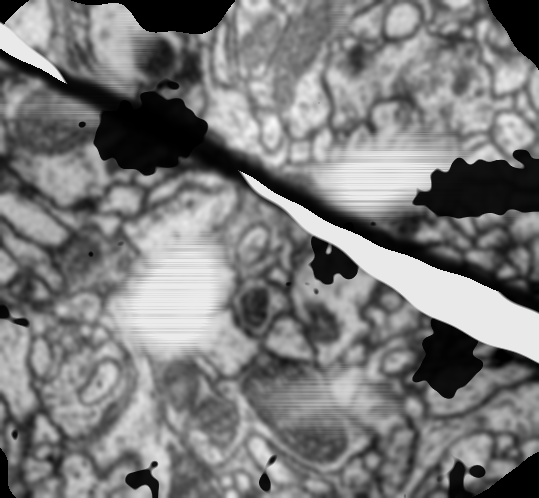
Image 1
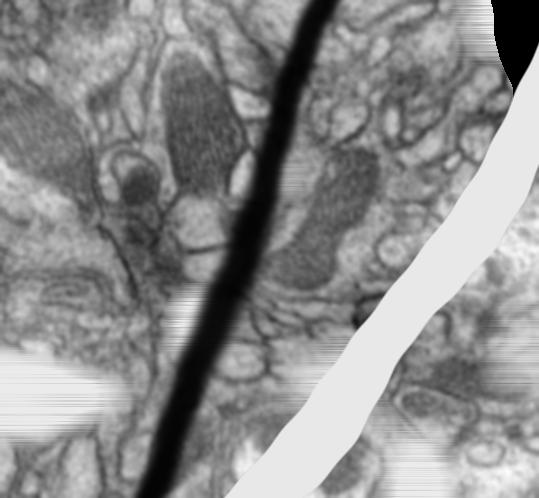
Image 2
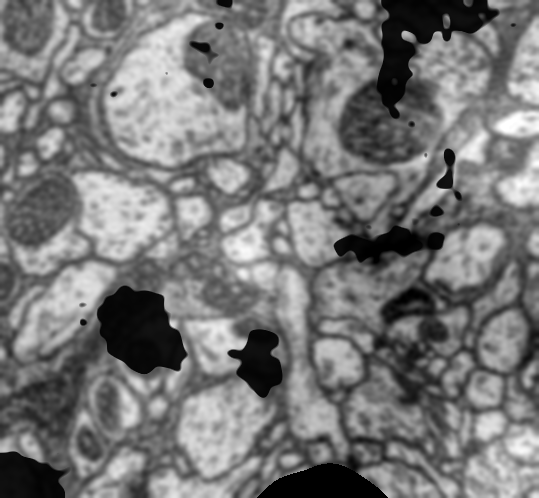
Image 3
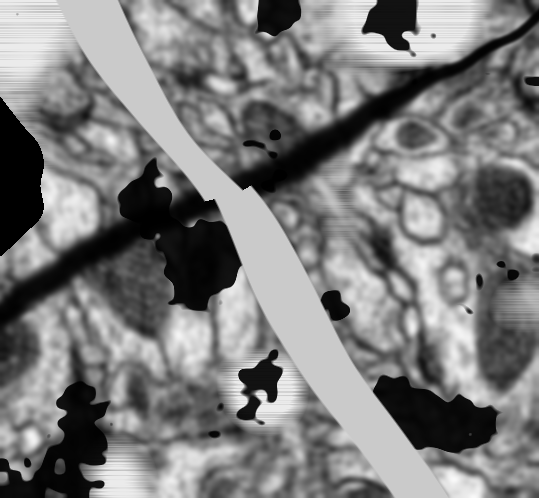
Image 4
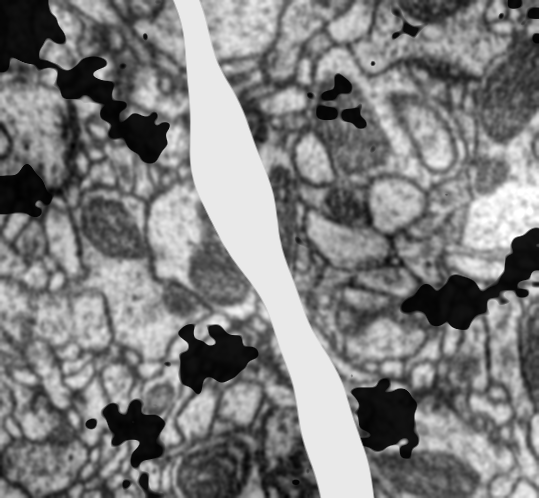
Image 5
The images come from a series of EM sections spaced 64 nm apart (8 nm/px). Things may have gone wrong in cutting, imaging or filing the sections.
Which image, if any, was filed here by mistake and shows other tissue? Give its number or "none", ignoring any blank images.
3

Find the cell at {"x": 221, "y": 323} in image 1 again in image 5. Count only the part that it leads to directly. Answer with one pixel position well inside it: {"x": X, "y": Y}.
{"x": 392, "y": 201}

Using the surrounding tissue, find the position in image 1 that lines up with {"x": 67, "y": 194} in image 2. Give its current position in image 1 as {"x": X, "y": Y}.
{"x": 168, "y": 468}

